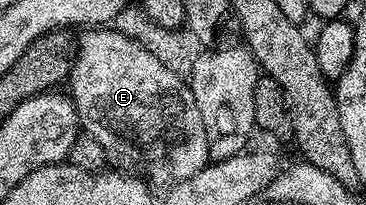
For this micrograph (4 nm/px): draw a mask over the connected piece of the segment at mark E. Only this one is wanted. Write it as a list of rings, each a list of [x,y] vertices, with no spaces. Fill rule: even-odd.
[[[89,28],[82,34],[85,35],[77,42],[77,56],[69,72],[67,90],[77,109],[80,129],[88,137],[99,140],[108,161],[112,165],[114,162],[118,171],[136,176],[154,187],[172,187],[209,165],[203,116],[199,116],[195,96],[189,91],[186,79],[161,63],[147,47],[116,28]]]

